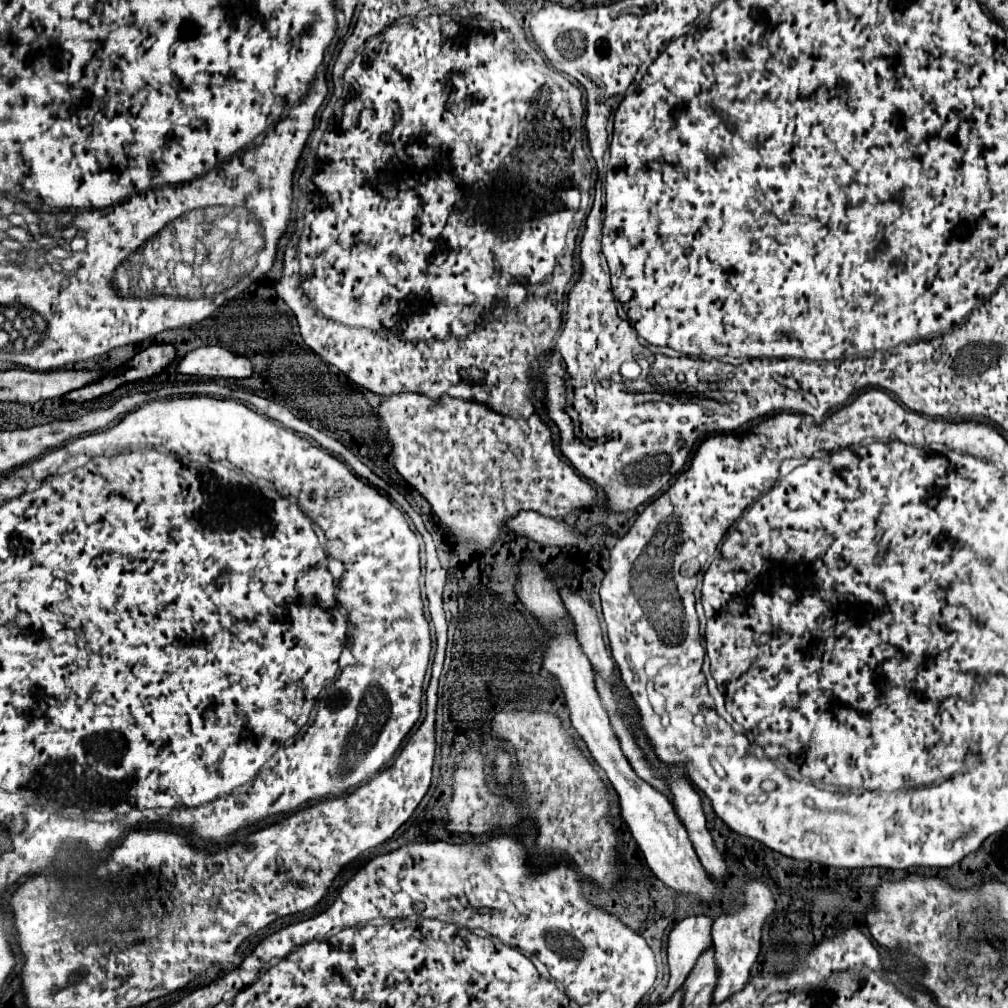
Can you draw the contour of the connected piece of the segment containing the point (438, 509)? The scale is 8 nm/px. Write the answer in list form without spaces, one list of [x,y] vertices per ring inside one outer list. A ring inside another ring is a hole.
[[[403,392],[381,398],[379,418],[385,424],[385,436],[389,446],[393,448],[391,460],[395,470],[431,504],[441,524],[451,530],[457,542],[471,542],[481,554],[499,540],[501,526],[509,518],[517,516],[521,510],[537,510],[543,516],[565,518],[567,514],[575,514],[585,506],[595,506],[597,492],[587,480],[583,480],[567,462],[549,460],[549,464],[543,464],[541,458],[537,458],[537,450],[531,448],[535,444],[529,444],[533,440],[525,442],[529,448],[521,448],[523,430],[519,422],[493,412],[481,402],[469,402],[451,396],[441,396],[439,400],[433,400],[425,394]],[[509,428],[515,428],[513,438],[507,436]],[[485,518],[487,524],[491,522],[491,528],[487,530]]]

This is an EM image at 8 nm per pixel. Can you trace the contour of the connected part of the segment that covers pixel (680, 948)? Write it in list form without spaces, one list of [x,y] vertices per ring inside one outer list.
[[[689,916],[685,920],[681,920],[669,934],[671,942],[667,948],[669,954],[669,968],[671,968],[671,980],[665,988],[665,992],[661,994],[661,998],[671,996],[671,992],[675,992],[675,988],[679,988],[679,984],[685,982],[685,978],[689,976],[689,972],[695,966],[695,960],[699,958],[699,952],[703,952],[703,948],[707,948],[707,944],[711,942],[711,926],[713,920],[709,916]]]

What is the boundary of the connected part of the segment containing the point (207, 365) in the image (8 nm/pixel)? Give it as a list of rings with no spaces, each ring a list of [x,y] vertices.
[[[203,346],[189,352],[177,368],[189,376],[221,376],[221,378],[249,378],[253,362],[221,346]]]

